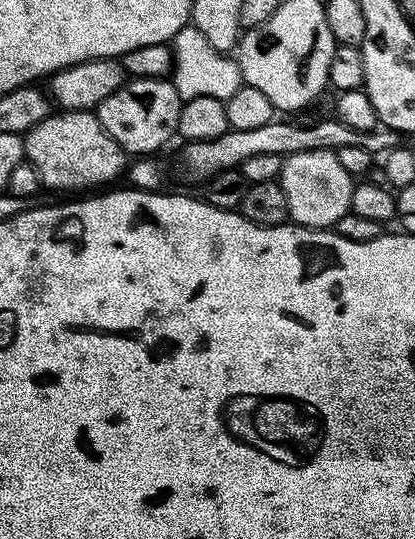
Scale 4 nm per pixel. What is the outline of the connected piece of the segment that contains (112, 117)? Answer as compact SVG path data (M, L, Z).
M130 78L120 90L116 90L116 94L104 98L96 115L100 126L108 130L110 137L126 153L134 158L146 158L158 154L154 152L160 151L170 139L175 139L183 103L173 79Z

